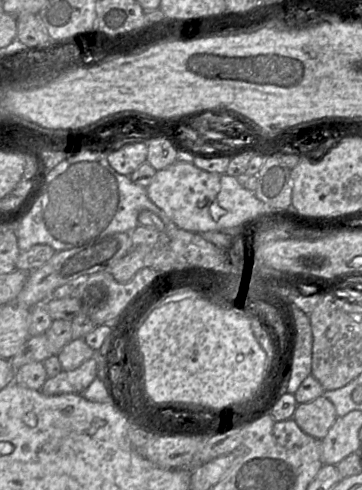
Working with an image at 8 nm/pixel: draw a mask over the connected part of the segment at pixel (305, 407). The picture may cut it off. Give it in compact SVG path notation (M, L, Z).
M320 396L310 402L298 404L292 418L303 432L322 440L338 416L333 403Z

